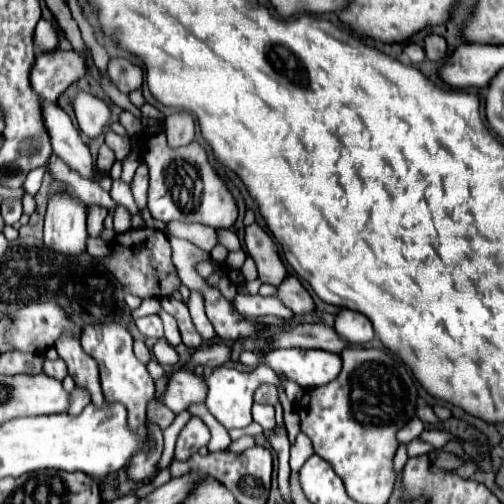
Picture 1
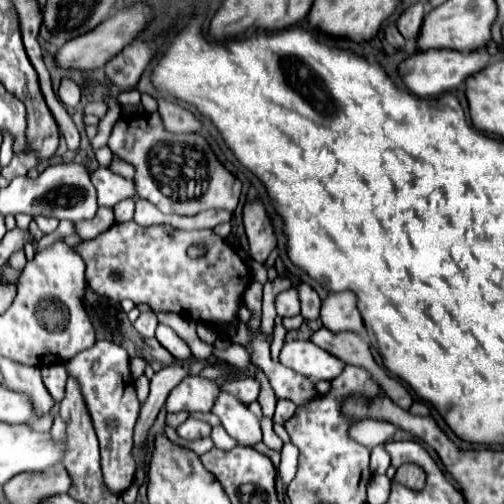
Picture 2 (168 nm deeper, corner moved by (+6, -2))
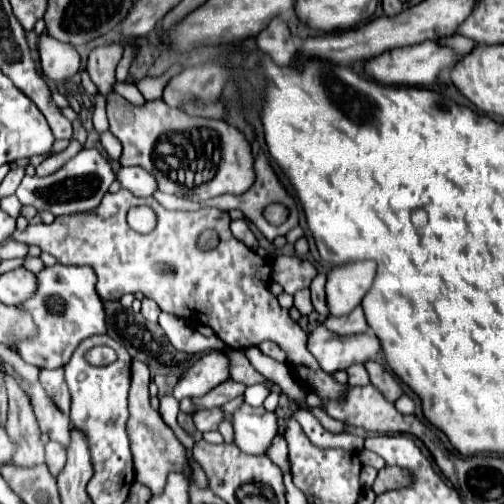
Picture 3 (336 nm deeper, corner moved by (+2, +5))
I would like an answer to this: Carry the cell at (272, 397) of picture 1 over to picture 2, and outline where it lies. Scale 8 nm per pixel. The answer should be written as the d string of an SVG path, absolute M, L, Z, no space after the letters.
M241 378L241 380L233 380L233 382L225 382L225 390L231 392L233 396L237 396L243 404L251 404L259 398L261 384L255 378Z

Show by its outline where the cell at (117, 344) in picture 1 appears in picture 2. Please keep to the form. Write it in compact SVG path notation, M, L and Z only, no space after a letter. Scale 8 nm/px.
M97 340L91 348L81 350L77 356L73 356L65 366L67 372L73 374L83 388L83 396L101 444L101 468L105 484L111 492L121 494L135 478L135 462L131 456L131 448L133 448L133 428L141 406L129 370L127 350L121 348L119 344Z

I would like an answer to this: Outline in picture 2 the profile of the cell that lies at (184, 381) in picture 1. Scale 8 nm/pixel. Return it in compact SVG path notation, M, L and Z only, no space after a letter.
M187 376L177 388L171 390L165 410L167 412L209 412L217 396L217 384L201 376Z

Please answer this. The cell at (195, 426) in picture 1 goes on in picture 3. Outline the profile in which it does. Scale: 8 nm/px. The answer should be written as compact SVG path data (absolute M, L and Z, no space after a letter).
M207 409L207 411L199 411L193 415L195 427L205 433L205 431L213 431L219 427L219 423L225 419L227 415L223 413L223 409Z

